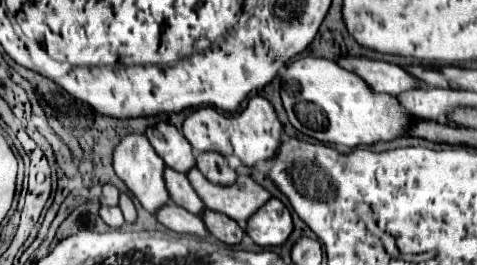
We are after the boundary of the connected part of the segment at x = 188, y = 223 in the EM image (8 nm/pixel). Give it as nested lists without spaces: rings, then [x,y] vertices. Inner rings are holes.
[[[166,204],[162,208],[158,208],[156,218],[160,224],[164,224],[166,228],[180,232],[180,234],[198,234],[198,236],[208,236],[208,230],[204,228],[204,224],[200,222],[200,218],[196,214],[190,214],[186,210],[182,210],[176,204]]]

